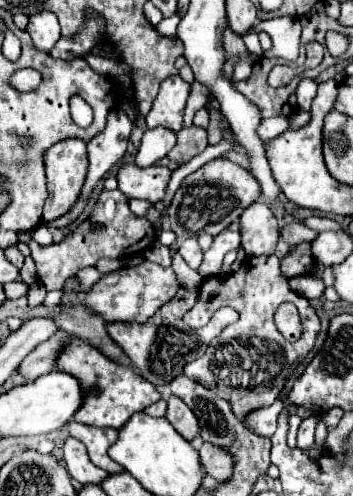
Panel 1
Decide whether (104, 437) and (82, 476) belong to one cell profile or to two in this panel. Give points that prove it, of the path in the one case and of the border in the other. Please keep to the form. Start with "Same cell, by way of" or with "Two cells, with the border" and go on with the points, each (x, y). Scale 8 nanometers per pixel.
Two cells, with the border (70, 437), (83, 442), (91, 462), (94, 462), (99, 468), (106, 470), (108, 474)

